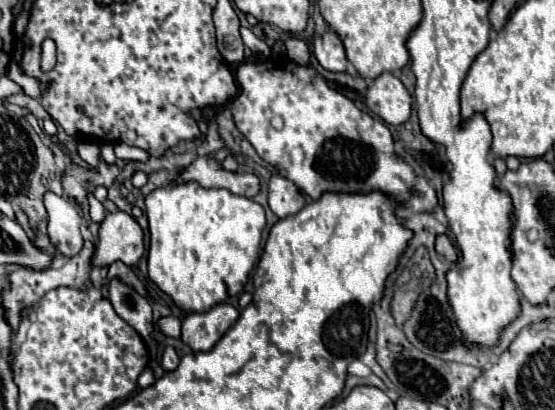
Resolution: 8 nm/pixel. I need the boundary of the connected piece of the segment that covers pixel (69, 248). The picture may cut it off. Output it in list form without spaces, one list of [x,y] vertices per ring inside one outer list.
[[[51,191],[43,195],[43,203],[49,217],[49,237],[51,243],[61,251],[65,257],[73,257],[83,247],[81,237],[81,215],[77,209],[77,201],[71,197],[61,197]]]

